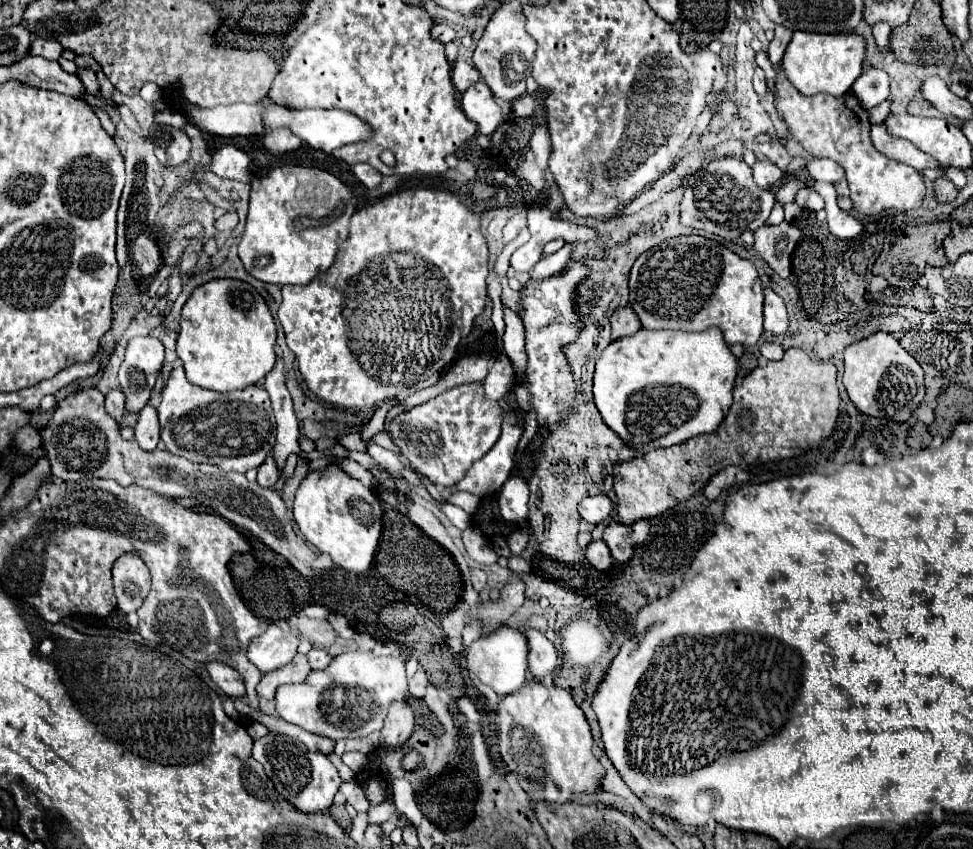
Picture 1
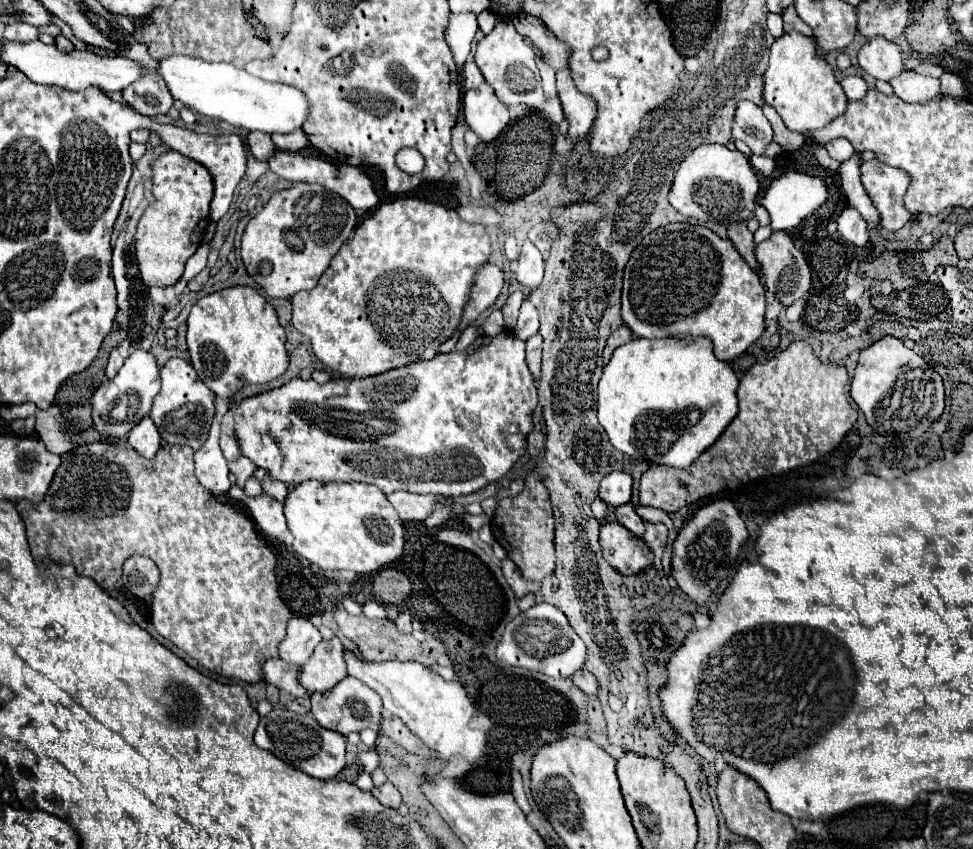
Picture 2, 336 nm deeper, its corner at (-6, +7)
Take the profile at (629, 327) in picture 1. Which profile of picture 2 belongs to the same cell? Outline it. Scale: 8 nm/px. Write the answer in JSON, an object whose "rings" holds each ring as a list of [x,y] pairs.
{"rings":[[[621,326],[619,330],[615,330],[615,332],[609,336],[607,346],[605,346],[605,352],[603,352],[603,360],[605,360],[605,364],[611,360],[611,354],[613,354],[615,348],[619,348],[619,346],[631,342],[631,340],[633,340],[633,332],[629,332],[627,326]]]}

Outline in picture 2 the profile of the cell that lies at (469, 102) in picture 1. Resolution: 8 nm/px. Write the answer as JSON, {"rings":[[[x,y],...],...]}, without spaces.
{"rings":[[[487,82],[463,94],[463,116],[483,142],[493,142],[511,120],[507,106],[499,102]]]}

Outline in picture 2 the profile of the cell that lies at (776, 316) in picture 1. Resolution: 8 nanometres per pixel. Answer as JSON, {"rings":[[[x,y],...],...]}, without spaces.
{"rings":[[[741,222],[741,224],[731,224],[727,228],[727,238],[733,242],[733,246],[737,248],[737,252],[745,258],[745,262],[753,268],[753,270],[759,270],[759,264],[755,260],[755,244],[753,244],[753,234],[749,232],[747,224]]]}

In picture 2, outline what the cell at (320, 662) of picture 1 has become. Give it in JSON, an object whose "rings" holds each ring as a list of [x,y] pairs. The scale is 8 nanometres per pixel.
{"rings":[[[345,654],[345,662],[349,676],[359,678],[369,688],[373,688],[381,696],[383,708],[401,718],[405,726],[431,750],[437,750],[441,760],[463,756],[469,762],[477,762],[483,756],[487,748],[487,736],[483,736],[483,730],[473,730],[469,726],[475,714],[475,704],[469,700],[465,688],[459,682],[447,682],[437,672],[419,662],[389,660],[373,664],[357,660],[353,654]]]}

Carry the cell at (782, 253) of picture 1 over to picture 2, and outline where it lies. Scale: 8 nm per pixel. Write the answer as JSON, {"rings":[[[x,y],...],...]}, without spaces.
{"rings":[[[759,228],[755,232],[755,242],[767,238],[765,242],[761,242],[757,248],[755,248],[755,256],[757,256],[757,262],[759,262],[759,270],[765,278],[765,286],[783,306],[789,306],[793,304],[795,300],[803,298],[807,292],[809,292],[809,286],[811,286],[811,267],[805,259],[805,254],[801,254],[793,240],[785,234],[785,232],[775,232],[771,238],[771,230],[769,228]]]}

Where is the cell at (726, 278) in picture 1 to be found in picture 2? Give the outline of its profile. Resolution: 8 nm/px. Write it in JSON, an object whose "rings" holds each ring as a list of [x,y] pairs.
{"rings":[[[669,224],[645,236],[643,242],[633,250],[623,274],[621,318],[637,338],[659,340],[705,336],[713,342],[715,356],[723,362],[731,362],[763,334],[765,288],[757,272],[753,272],[753,268],[741,260],[729,240],[719,238],[705,226]]]}

